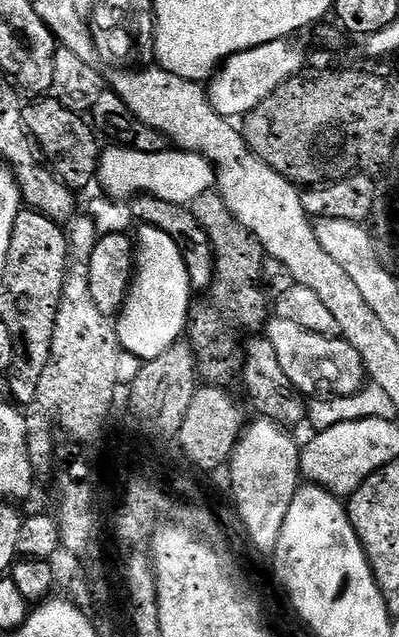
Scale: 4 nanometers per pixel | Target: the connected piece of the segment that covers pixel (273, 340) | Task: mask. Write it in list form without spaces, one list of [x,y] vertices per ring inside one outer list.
[[[276,316],[270,317],[263,334],[271,348],[275,348],[275,356],[279,356],[284,374],[300,394],[342,398],[358,394],[366,385],[367,375],[359,352],[355,352],[355,348],[351,348],[343,337],[311,332],[303,328],[303,324],[295,324],[295,320],[283,320]]]

